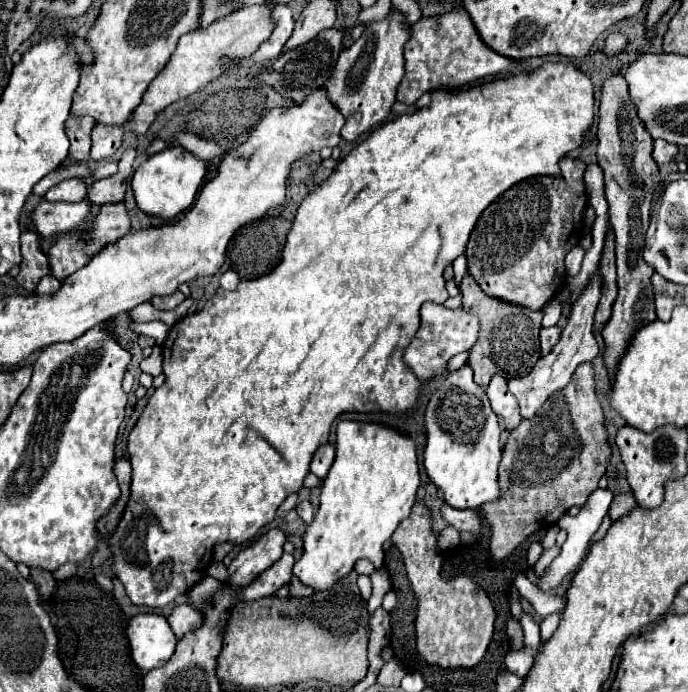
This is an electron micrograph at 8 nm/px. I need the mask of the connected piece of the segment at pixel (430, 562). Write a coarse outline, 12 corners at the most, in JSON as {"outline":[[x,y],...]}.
{"outline":[[423,503],[391,537],[417,597],[415,647],[475,667],[495,609],[467,575],[441,577]]}

